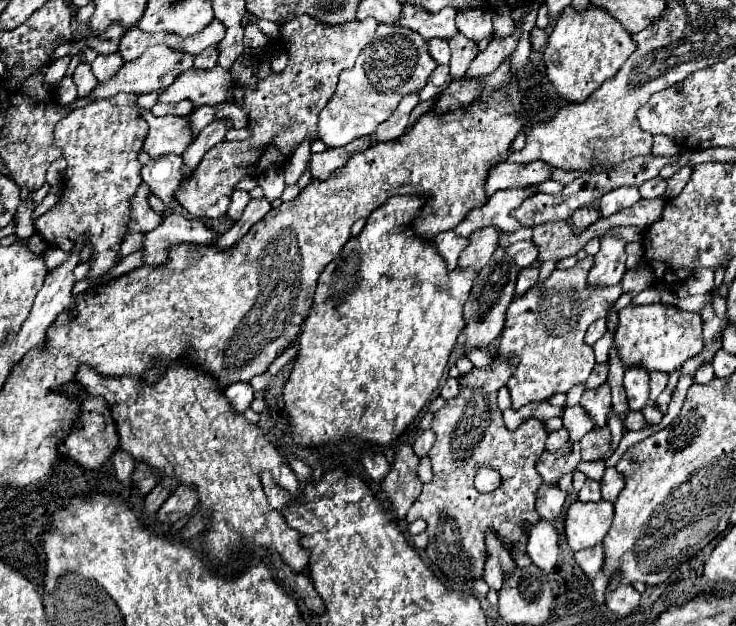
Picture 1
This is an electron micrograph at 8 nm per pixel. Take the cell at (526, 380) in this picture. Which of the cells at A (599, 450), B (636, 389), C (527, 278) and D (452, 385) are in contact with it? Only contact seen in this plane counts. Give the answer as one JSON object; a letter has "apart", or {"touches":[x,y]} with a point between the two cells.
{"A":"apart","B":"apart","C":{"touches":[524,292]},"D":"apart"}

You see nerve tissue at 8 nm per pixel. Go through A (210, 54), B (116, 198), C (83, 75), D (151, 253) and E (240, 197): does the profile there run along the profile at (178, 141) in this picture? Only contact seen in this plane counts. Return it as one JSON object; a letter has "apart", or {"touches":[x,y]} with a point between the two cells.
{"A":"apart","B":{"touches":[145,129]},"C":"apart","D":"apart","E":"apart"}

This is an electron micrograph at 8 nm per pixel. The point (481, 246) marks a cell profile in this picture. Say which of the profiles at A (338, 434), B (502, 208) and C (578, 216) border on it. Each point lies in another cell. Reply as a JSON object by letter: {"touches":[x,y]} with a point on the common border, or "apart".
{"A":{"touches":[467,269]},"B":{"touches":[485,227]},"C":"apart"}

